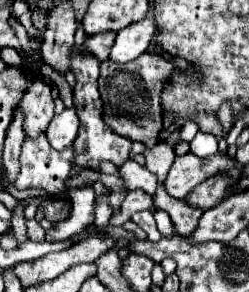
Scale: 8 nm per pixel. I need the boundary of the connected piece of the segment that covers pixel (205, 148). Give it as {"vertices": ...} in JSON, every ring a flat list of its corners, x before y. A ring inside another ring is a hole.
{"vertices":[[196,133,196,137,190,141,190,153,196,157,210,157,218,151,218,141,210,137,208,133]]}

